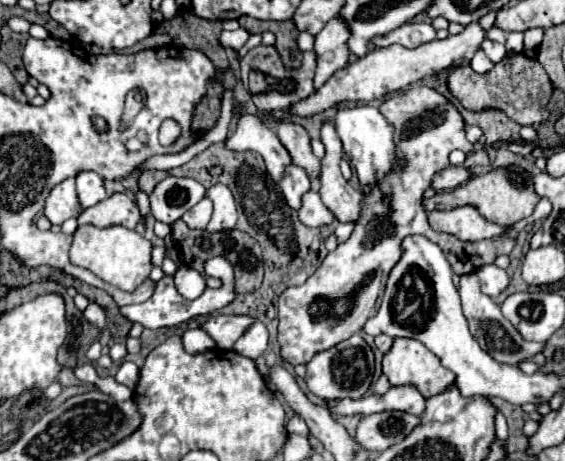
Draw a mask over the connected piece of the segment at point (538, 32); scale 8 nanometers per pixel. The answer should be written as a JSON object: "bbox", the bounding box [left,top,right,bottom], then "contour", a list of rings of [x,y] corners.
{"bbox":[523,28,543,52],"contour":[[[541,28],[527,30],[527,32],[525,32],[525,42],[523,42],[523,52],[527,52],[527,50],[535,50],[535,48],[539,46],[541,38],[543,38],[543,30],[541,30]]]}

